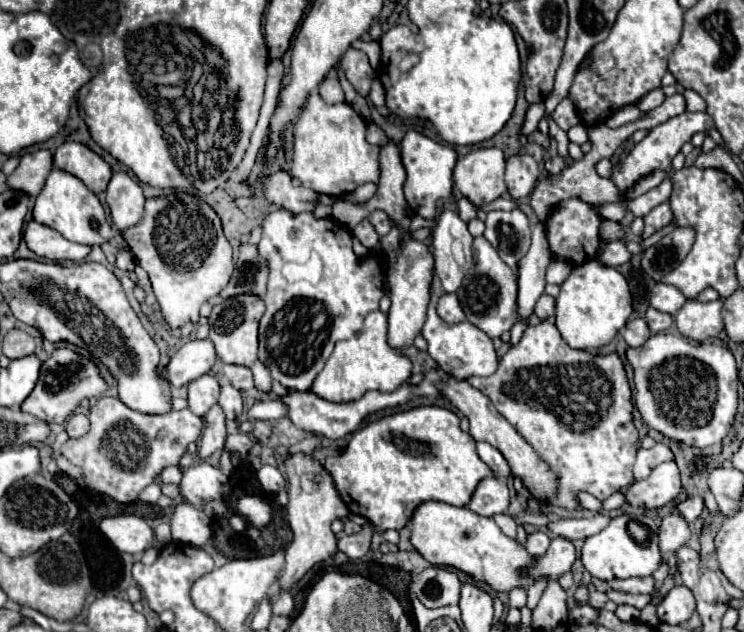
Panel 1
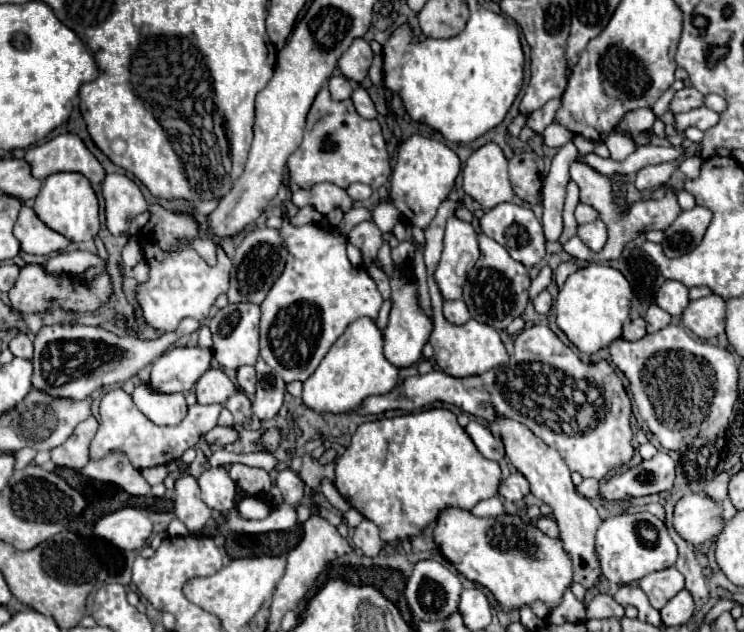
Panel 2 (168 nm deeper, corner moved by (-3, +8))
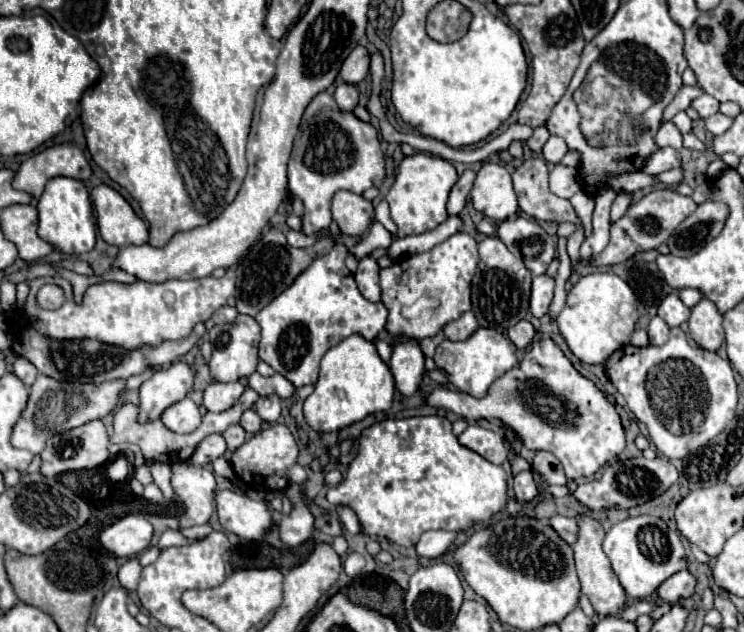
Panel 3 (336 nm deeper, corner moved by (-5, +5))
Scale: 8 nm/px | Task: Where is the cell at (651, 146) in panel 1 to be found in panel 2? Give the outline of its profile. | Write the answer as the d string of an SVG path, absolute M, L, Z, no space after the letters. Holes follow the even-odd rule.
M702 106L702 108L690 110L690 112L686 112L686 114L678 114L678 116L676 116L676 130L678 130L678 132L684 132L688 126L696 126L696 128L700 128L700 130L708 130L708 128L712 128L718 120L720 120L720 116L718 116L714 110Z

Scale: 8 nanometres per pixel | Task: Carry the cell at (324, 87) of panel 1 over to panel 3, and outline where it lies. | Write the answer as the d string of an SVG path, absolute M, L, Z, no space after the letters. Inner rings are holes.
M340 83L334 91L334 99L340 105L340 109L344 111L352 111L358 103L358 89L350 83Z

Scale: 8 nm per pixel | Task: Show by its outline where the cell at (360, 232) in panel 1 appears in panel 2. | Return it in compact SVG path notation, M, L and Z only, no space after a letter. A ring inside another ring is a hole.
M360 222L350 234L348 234L348 242L354 244L362 256L364 256L364 268L370 274L370 278L374 278L374 282L378 282L378 290L382 294L384 300L390 298L390 284L386 274L374 264L374 258L382 246L382 234L380 230L372 224L372 222Z

